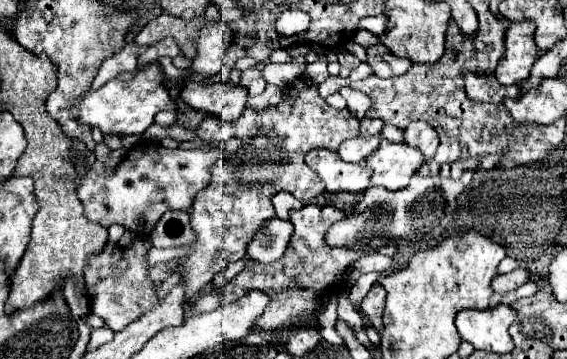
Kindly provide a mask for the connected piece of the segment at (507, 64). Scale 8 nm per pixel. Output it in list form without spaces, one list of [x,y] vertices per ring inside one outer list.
[[[521,21],[513,23],[505,35],[505,53],[495,69],[495,75],[501,85],[523,83],[529,73],[531,65],[537,61],[539,49],[533,41],[535,23]]]

